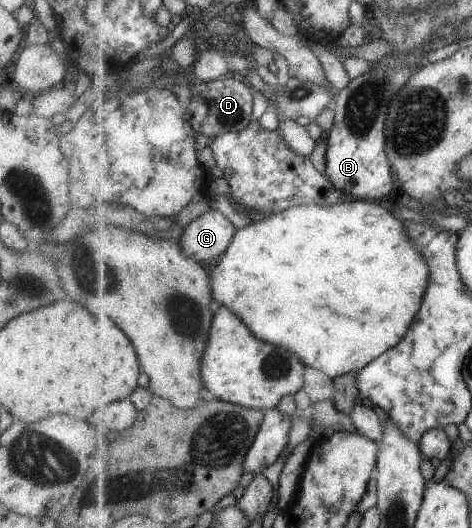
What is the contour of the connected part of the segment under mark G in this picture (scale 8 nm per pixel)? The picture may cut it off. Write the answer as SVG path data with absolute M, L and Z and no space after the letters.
M208 210L180 236L183 253L198 262L218 260L231 246L237 228L219 211Z

